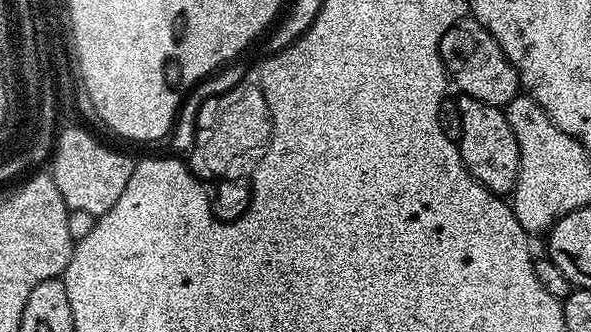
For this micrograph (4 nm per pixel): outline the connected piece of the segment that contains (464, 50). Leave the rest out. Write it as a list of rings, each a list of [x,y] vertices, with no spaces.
[[[464,18],[451,27],[439,41],[439,54],[454,86],[456,83],[464,96],[500,107],[505,107],[518,96],[521,86],[516,69],[509,63],[497,41],[475,18]]]

